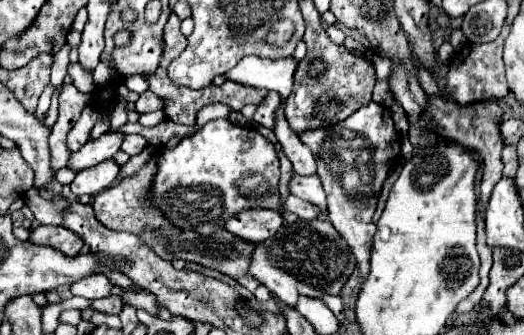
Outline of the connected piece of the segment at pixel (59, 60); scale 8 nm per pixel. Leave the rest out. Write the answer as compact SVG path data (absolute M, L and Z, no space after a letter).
M65 44L63 48L53 56L51 67L50 84L56 92L63 85L64 77L67 75L67 68L70 63L69 53L71 47Z

